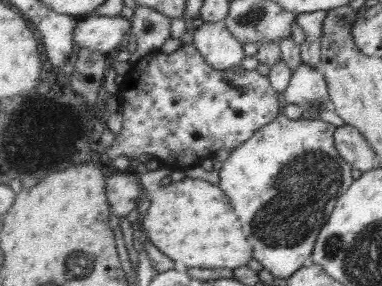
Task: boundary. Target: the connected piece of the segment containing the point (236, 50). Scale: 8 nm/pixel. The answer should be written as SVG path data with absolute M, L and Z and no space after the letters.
M223 20L198 21L191 32L192 43L207 64L219 71L240 66L245 54L243 45L229 32Z

